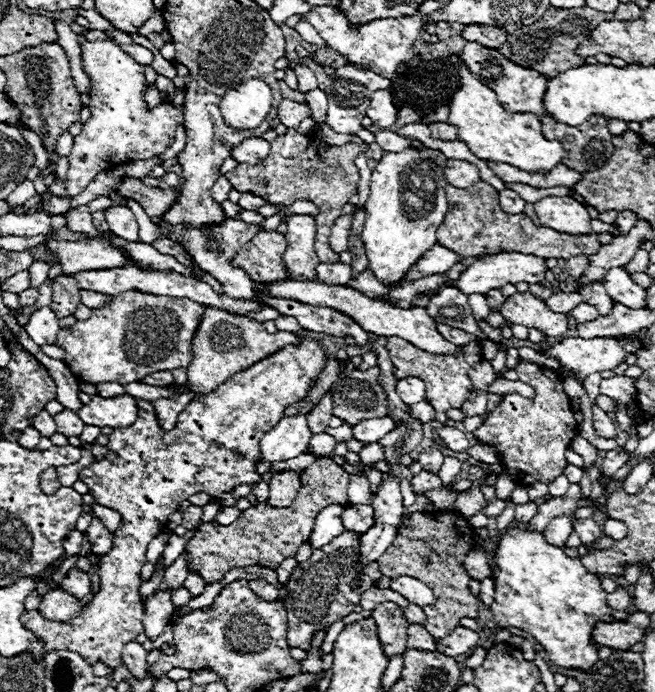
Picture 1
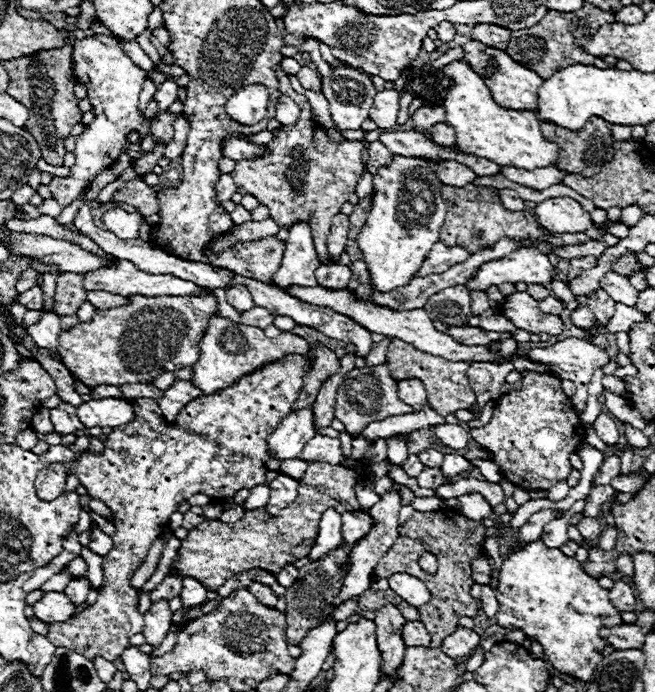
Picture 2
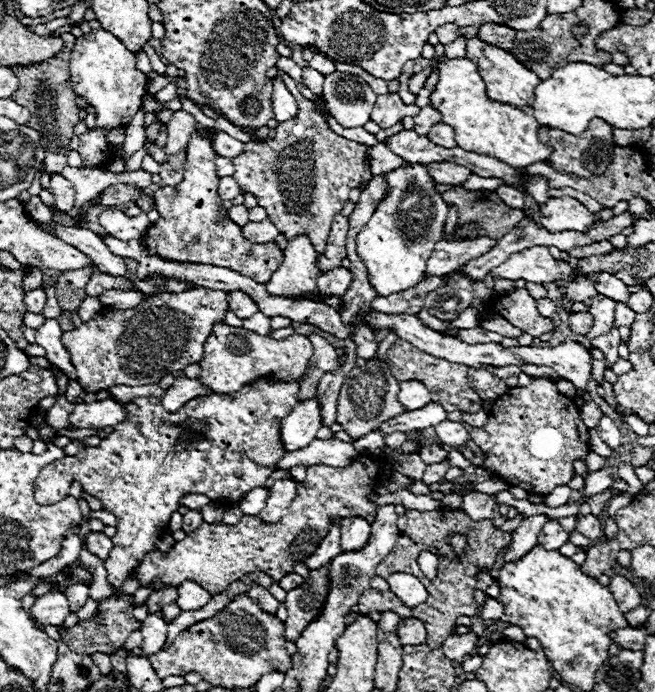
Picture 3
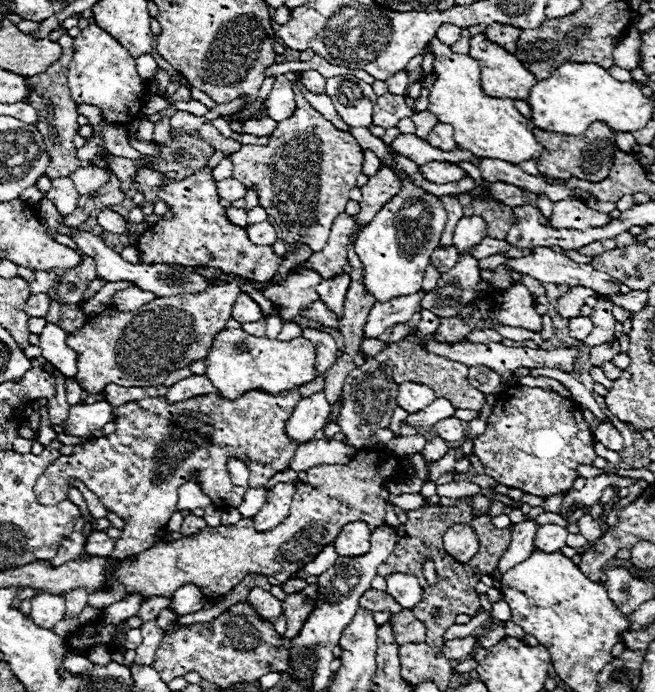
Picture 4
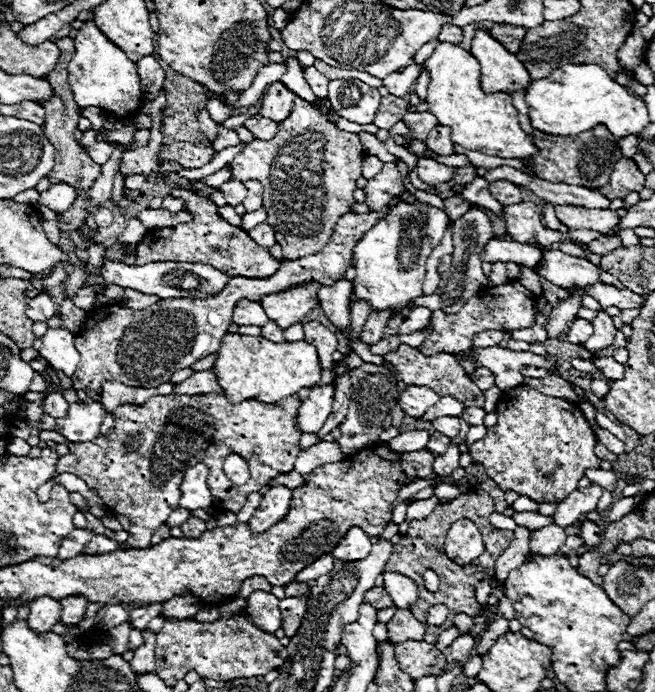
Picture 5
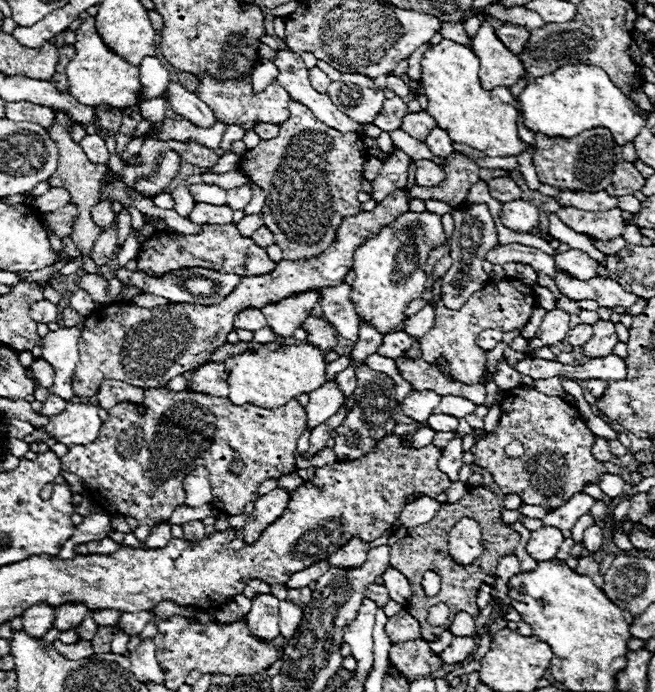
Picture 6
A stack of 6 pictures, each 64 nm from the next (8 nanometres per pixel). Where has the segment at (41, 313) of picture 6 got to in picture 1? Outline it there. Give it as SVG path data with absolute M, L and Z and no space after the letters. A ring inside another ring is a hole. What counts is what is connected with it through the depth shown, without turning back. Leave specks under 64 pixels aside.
M28 288L28 290L24 290L24 292L18 294L18 300L20 300L22 306L34 306L36 300L38 300L38 296L40 296L38 288Z

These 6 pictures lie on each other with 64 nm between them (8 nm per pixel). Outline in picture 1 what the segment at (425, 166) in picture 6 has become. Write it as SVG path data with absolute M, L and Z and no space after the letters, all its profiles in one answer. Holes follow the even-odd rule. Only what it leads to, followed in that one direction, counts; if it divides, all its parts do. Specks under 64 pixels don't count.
M448 160L446 168L444 168L444 178L450 186L458 186L458 188L466 188L472 186L474 182L480 180L478 168L470 162L464 160Z

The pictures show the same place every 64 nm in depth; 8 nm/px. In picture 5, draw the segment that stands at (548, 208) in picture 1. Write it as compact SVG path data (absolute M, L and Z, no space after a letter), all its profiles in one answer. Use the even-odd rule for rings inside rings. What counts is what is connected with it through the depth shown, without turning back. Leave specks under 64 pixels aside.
M554 206L556 216L570 230L594 230L600 234L614 234L620 222L616 210L586 210L578 206Z

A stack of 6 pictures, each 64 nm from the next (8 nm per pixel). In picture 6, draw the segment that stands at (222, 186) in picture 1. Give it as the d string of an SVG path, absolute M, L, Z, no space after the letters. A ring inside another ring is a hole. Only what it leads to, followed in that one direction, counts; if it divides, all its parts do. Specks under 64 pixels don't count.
M240 186L228 190L228 206L232 210L244 210L244 206L252 200L252 190L250 186Z

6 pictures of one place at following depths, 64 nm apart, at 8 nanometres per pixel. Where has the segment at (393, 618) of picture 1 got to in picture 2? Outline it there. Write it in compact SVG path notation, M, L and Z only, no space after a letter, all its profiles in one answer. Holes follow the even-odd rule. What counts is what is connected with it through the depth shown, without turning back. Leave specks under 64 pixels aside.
M382 606L382 610L374 612L376 618L376 636L378 636L378 648L382 656L382 676L392 676L400 668L400 662L404 658L404 640L402 640L402 626L404 618L398 608L394 606Z

